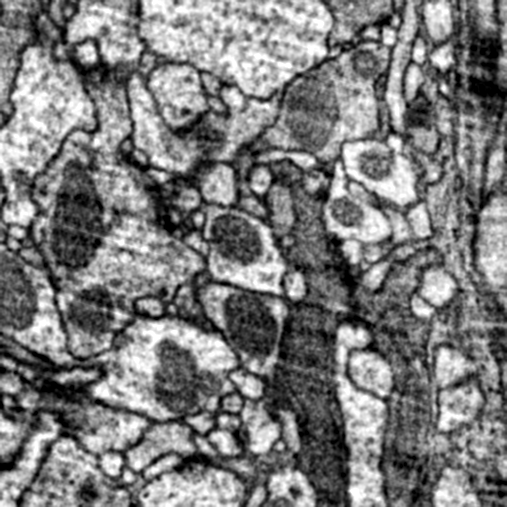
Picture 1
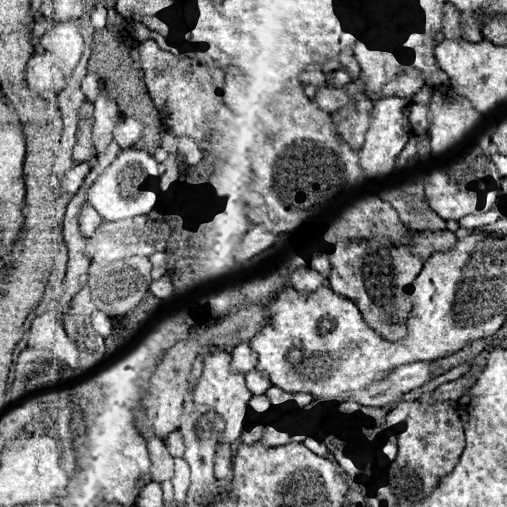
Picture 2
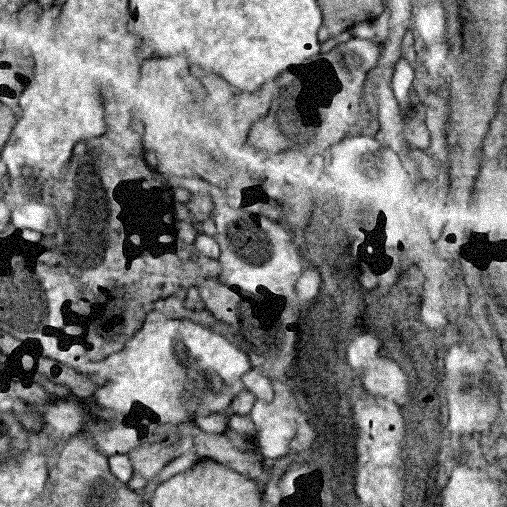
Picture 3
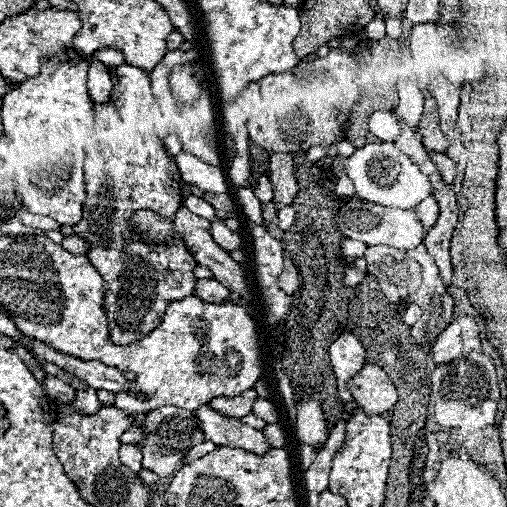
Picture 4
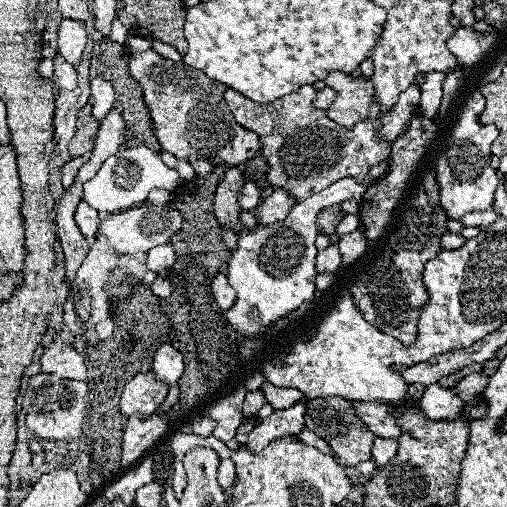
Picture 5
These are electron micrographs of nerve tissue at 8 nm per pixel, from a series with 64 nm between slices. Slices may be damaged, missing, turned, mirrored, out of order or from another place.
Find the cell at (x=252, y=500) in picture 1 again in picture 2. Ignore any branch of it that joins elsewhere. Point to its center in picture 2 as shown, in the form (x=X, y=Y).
(x=220, y=462)

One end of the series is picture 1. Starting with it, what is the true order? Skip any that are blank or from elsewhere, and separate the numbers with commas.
1, 3, 5, 4, 2

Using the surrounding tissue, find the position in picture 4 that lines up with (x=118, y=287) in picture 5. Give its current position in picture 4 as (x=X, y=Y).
(x=395, y=278)

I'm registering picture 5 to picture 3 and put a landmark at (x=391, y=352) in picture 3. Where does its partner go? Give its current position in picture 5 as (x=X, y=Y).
(x=141, y=361)

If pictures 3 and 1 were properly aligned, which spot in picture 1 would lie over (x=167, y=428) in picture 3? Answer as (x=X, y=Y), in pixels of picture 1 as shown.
(x=156, y=424)

